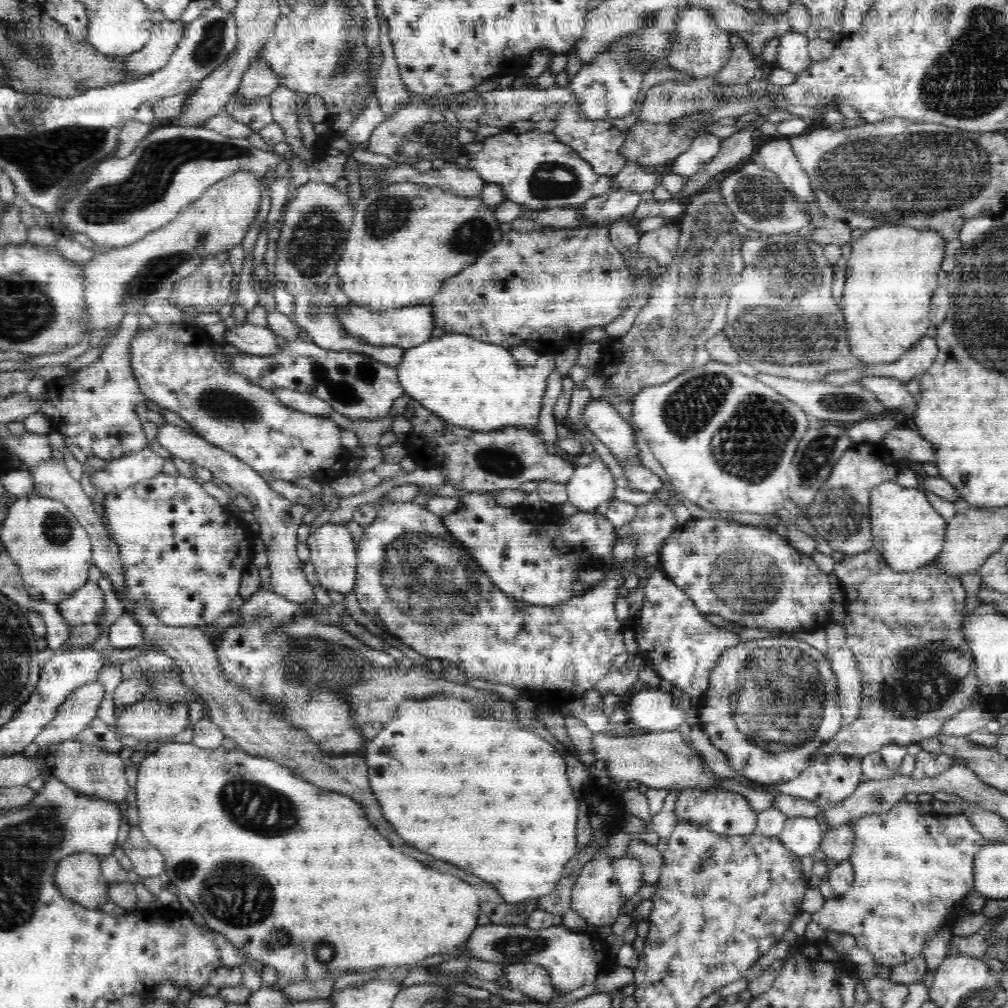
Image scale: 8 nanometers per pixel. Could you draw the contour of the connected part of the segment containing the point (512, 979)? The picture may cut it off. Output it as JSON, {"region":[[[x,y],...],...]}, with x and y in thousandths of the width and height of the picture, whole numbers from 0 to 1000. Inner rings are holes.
{"region":[[[533,956],[498,957],[506,981],[518,983],[524,989],[540,994],[558,987],[547,975],[545,964]]]}

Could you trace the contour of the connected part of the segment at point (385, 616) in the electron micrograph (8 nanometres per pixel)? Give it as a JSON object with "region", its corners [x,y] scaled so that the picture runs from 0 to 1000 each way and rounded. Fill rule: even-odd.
{"region":[[[411,497],[407,498],[377,498],[377,508],[373,512],[373,516],[368,518],[361,524],[360,532],[353,541],[353,581],[351,581],[351,589],[354,591],[357,603],[361,605],[369,615],[373,618],[373,613],[377,619],[383,621],[386,631],[392,634],[397,642],[406,642],[416,647],[419,651],[427,654],[444,654],[448,659],[460,663],[460,668],[464,673],[484,676],[489,679],[505,680],[516,685],[532,688],[536,683],[550,683],[550,685],[560,685],[560,690],[571,689],[577,690],[581,687],[592,684],[593,677],[603,669],[607,664],[607,656],[611,650],[621,647],[619,639],[617,621],[611,614],[609,608],[609,597],[614,590],[613,584],[619,578],[618,569],[614,565],[614,562],[622,556],[630,555],[630,540],[628,534],[611,534],[609,546],[605,550],[605,555],[609,555],[609,562],[605,565],[599,565],[599,573],[592,579],[586,581],[583,586],[579,586],[576,590],[567,591],[562,597],[558,597],[552,601],[536,601],[532,599],[524,599],[524,597],[516,594],[508,593],[506,590],[498,587],[486,572],[476,564],[476,561],[468,556],[464,551],[464,547],[460,541],[456,541],[456,537],[448,533],[444,529],[442,521],[438,518],[434,510],[417,503]]]}

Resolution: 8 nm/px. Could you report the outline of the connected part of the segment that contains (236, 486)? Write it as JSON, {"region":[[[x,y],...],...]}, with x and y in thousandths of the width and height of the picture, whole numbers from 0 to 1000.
{"region":[[[170,420],[159,421],[156,425],[156,438],[159,442],[171,449],[171,452],[207,465],[212,473],[224,478],[233,490],[240,490],[248,494],[248,497],[251,498],[250,509],[259,522],[257,526],[258,537],[261,537],[265,544],[266,563],[269,567],[267,584],[297,600],[304,599],[304,597],[310,598],[312,596],[312,583],[304,575],[304,570],[299,563],[300,558],[294,551],[294,540],[297,538],[294,532],[297,530],[302,512],[311,505],[304,501],[288,498],[282,492],[278,492],[267,483],[265,476],[260,474],[251,464],[248,464],[234,452],[211,442],[194,430]]]}

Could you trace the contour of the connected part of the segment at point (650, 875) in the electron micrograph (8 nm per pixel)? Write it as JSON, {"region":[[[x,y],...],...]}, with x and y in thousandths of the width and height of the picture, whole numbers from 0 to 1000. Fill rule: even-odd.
{"region":[[[629,831],[623,836],[622,847],[635,854],[639,879],[649,878],[656,866],[658,846],[651,842],[651,838]]]}

